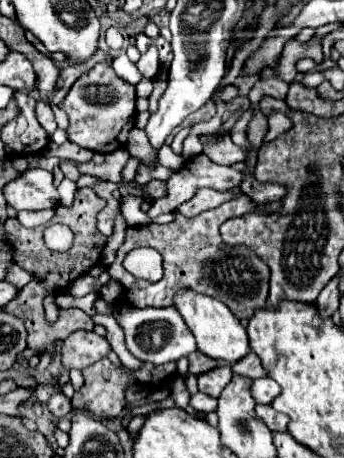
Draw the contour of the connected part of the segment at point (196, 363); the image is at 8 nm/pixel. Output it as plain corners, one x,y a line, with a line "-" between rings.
195,351
193,355
189,355
189,371
191,371
193,375
205,373
205,371
217,367
217,365
219,365
219,363
217,363
215,359
209,359
209,357
203,355
201,351

